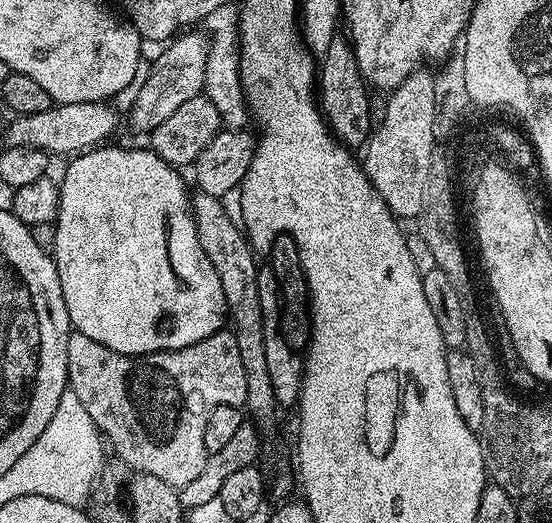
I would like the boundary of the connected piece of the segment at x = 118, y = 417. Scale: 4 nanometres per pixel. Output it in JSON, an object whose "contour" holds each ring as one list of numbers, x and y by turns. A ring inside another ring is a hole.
{"contour":[[225,328,219,332,214,332,209,338,202,339,201,342,197,342,193,346,185,346,176,352,151,352,148,356,122,356,97,342,93,342,93,338,85,338,85,334,72,331,69,338,69,354,67,355,67,382,69,391,77,394,77,398,81,398,81,406,85,406,85,410,89,410,89,418,93,418,93,422,99,427,100,433,106,437,109,444,115,447,115,452,119,455,116,457,122,463,133,466,145,474,153,474,153,478,161,478,161,482,169,482,169,486,178,489,189,486,189,482,193,482,193,478,197,478,197,474,201,474,201,470,205,470,205,462,209,455,205,446,205,425,208,421,208,414,214,409,211,400,225,398,225,394,223,394,225,388,223,388,223,384,219,386,219,382,227,382,227,398,241,398,241,396,245,396,243,395,243,388,248,388,236,336,234,331]]}

